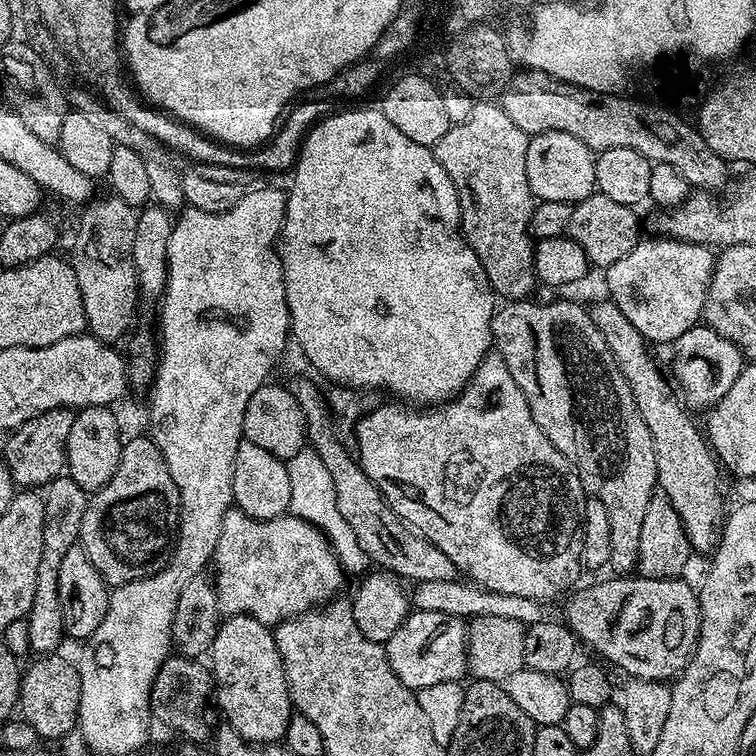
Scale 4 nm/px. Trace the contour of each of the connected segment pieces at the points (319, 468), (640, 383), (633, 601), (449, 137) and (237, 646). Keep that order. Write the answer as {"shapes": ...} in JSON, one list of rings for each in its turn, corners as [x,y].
{"shapes":[[[[305,446],[286,463],[288,465],[287,473],[290,474],[291,513],[310,522],[323,532],[339,559],[340,567],[347,575],[352,576],[352,574],[358,573],[362,562],[364,563],[358,540],[346,526],[345,519],[338,511],[334,482],[331,481],[330,474],[327,473],[321,458],[310,446]]],[[[608,306],[599,326],[602,338],[606,338],[606,346],[610,346],[610,354],[614,354],[614,362],[618,362],[618,370],[622,370],[622,378],[626,378],[639,413],[650,430],[651,441],[654,442],[657,485],[676,510],[691,549],[697,553],[711,553],[719,544],[724,520],[718,492],[719,463],[705,435],[701,429],[699,432],[688,416],[690,414],[681,406],[671,385],[664,382],[655,360],[648,356],[649,345],[644,335],[634,330],[634,322],[627,320],[615,307]]],[[[624,574],[619,578],[612,578],[616,580],[592,584],[581,592],[573,591],[567,597],[569,600],[564,612],[562,608],[563,619],[581,645],[589,644],[614,667],[629,672],[629,677],[638,680],[671,681],[688,665],[688,659],[696,649],[696,639],[700,636],[700,597],[697,589],[691,588],[684,578],[651,580],[650,577],[642,575],[637,575],[636,580],[631,580],[632,578],[631,575]]],[[[476,102],[471,105],[473,108],[469,110],[468,117],[465,118],[464,121],[461,122],[461,124],[453,123],[451,126],[448,127],[446,130],[446,134],[442,134],[442,138],[439,140],[437,144],[434,145],[434,151],[436,153],[436,160],[439,162],[439,164],[442,166],[442,170],[446,170],[446,174],[450,178],[450,182],[454,182],[454,190],[458,194],[458,198],[460,199],[460,226],[464,233],[464,239],[467,240],[468,245],[474,250],[474,254],[478,258],[478,262],[482,266],[482,270],[486,274],[486,278],[488,279],[488,287],[492,289],[493,293],[497,297],[505,296],[503,299],[508,302],[515,302],[517,300],[522,300],[528,297],[531,297],[533,294],[532,287],[537,287],[538,281],[536,279],[536,271],[534,270],[534,254],[532,253],[533,247],[534,247],[534,241],[532,238],[532,235],[529,234],[530,230],[530,214],[532,213],[532,209],[534,207],[534,197],[532,195],[532,191],[530,190],[530,182],[526,182],[526,146],[529,142],[529,135],[526,132],[523,132],[522,130],[518,130],[518,126],[514,126],[514,121],[510,118],[510,114],[506,114],[506,110],[502,107],[500,107],[499,103],[496,102]]],[[[229,617],[217,627],[216,637],[210,653],[210,671],[214,681],[214,704],[224,711],[227,727],[234,729],[243,740],[263,746],[283,741],[286,726],[294,715],[292,699],[288,693],[284,659],[276,648],[276,637],[273,629],[252,617]]]]}

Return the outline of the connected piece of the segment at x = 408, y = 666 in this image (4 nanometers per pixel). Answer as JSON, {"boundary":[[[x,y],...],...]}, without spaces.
{"boundary":[[[413,611],[390,634],[384,653],[388,655],[390,670],[394,670],[398,682],[407,688],[419,690],[437,682],[460,680],[468,672],[468,624],[450,614]]]}

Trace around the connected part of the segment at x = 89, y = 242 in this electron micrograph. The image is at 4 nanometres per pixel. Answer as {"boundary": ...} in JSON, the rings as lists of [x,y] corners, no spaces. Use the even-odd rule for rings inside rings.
{"boundary":[[[115,194],[97,195],[83,209],[80,229],[72,244],[70,263],[82,290],[82,304],[86,310],[86,328],[104,344],[115,345],[124,335],[129,335],[132,315],[140,300],[134,266],[134,226],[137,209]]]}

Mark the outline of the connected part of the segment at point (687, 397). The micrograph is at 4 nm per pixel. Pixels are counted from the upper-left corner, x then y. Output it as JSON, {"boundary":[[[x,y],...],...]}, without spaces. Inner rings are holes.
{"boundary":[[[703,322],[695,324],[690,330],[686,330],[686,334],[679,336],[674,341],[672,350],[672,376],[676,379],[674,384],[683,403],[689,409],[711,409],[712,405],[718,403],[726,394],[726,390],[734,386],[738,374],[744,369],[746,363],[744,353],[734,342],[722,338]]]}

